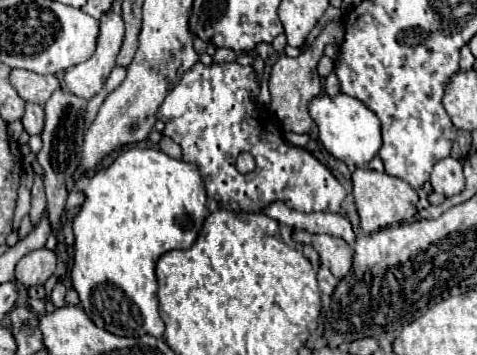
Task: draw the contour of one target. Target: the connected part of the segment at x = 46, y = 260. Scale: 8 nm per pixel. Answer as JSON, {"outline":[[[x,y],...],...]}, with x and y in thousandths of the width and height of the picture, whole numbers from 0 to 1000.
{"outline":[[[71,701],[50,718],[34,746],[34,792],[50,808],[92,803],[117,763],[122,724],[109,701]]]}

